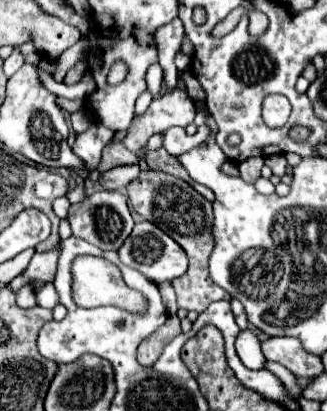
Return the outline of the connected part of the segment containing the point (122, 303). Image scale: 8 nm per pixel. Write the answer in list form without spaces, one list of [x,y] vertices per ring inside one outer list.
[[[80,255],[73,261],[73,303],[79,305],[79,307],[99,307],[99,305],[113,305],[113,307],[119,307],[119,309],[125,309],[127,313],[133,313],[133,315],[143,315],[149,307],[147,303],[147,297],[137,293],[135,289],[127,287],[123,277],[121,277],[121,271],[109,263],[107,259],[103,257],[96,257],[91,255]]]

